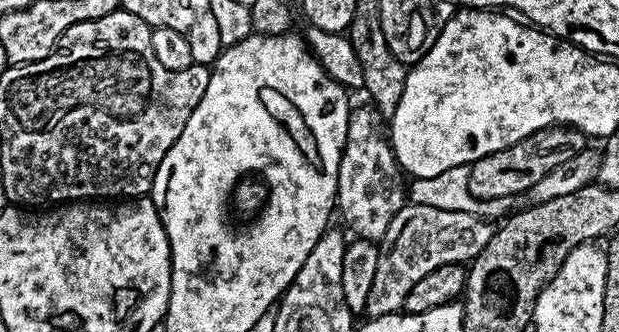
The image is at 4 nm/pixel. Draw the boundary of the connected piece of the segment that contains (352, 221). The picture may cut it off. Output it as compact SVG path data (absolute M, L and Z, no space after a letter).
M356 105L349 116L349 132L339 165L335 196L338 217L343 217L342 225L348 231L351 229L355 238L378 243L389 224L393 224L393 216L397 216L405 204L405 174L391 150L384 123L383 126L379 123L379 111L367 106Z

